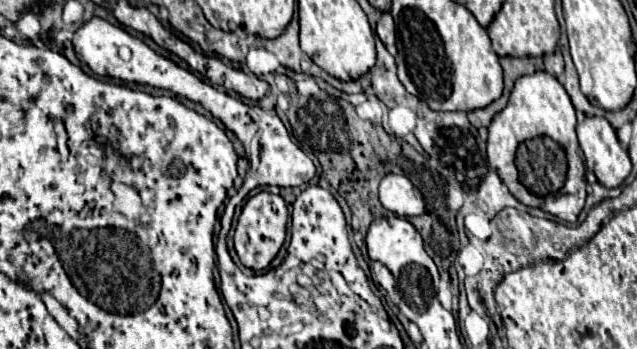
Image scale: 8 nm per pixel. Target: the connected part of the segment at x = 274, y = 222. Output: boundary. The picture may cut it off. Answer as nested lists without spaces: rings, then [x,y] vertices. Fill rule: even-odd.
[[[259,192],[247,200],[235,228],[235,250],[243,266],[251,270],[265,270],[271,264],[271,260],[277,256],[279,248],[285,242],[287,218],[287,204],[279,194]]]

